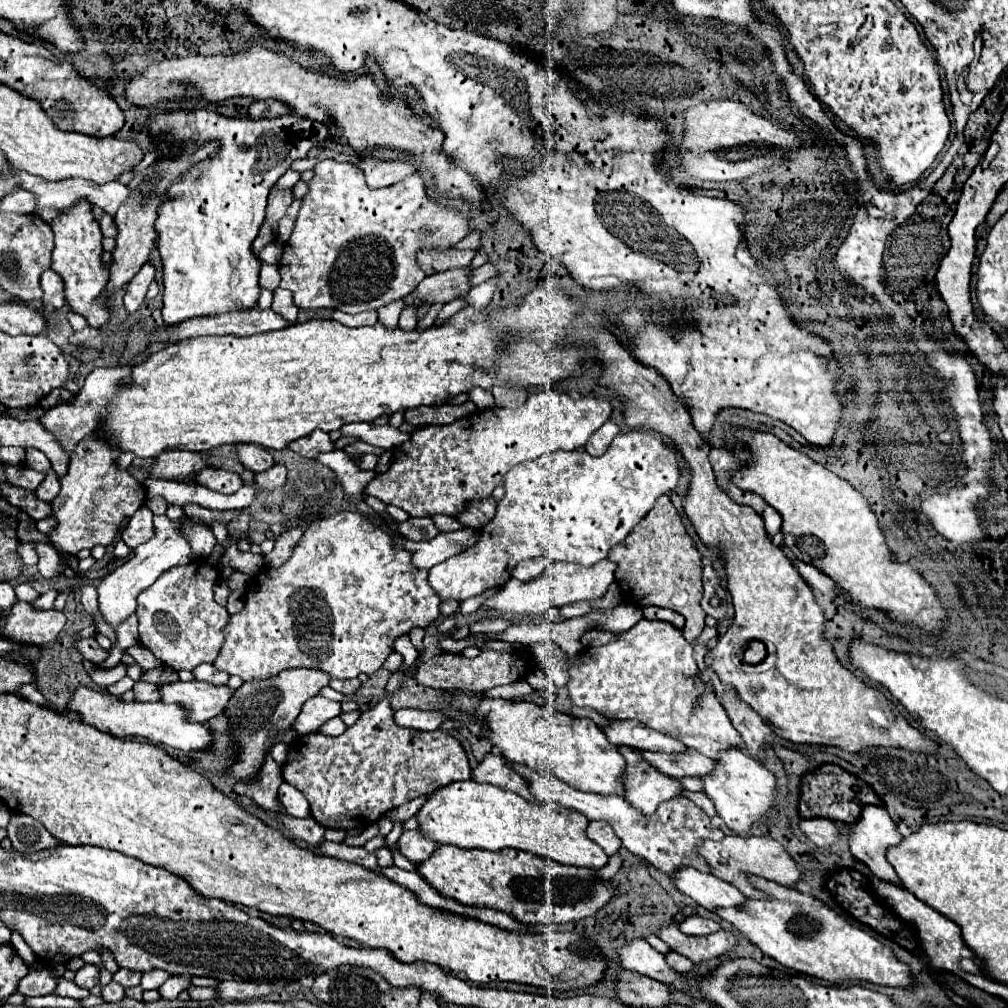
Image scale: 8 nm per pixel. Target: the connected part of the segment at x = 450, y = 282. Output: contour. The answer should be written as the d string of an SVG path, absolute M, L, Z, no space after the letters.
M453 269L445 273L427 275L411 293L421 303L449 303L461 293L469 291L471 269Z

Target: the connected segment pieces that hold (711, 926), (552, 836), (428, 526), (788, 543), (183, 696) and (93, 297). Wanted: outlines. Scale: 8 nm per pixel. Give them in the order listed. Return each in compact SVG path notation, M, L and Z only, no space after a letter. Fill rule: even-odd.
M691 915L679 923L679 931L685 935L699 935L701 937L701 935L711 935L717 929L719 929L719 925L715 921L699 917L699 915Z
M473 779L455 781L427 795L423 807L415 813L421 835L433 839L441 845L457 845L457 847L479 847L479 849L521 849L527 853L537 853L549 857L557 863L589 867L597 871L605 867L609 857L585 837L587 817L561 807L559 803L543 803L541 807L531 805L523 797L513 791L499 789L495 785L475 783Z
M423 517L423 519L407 519L403 523L397 523L397 531L401 535L405 535L405 539L409 541L425 541L425 539L433 539L439 531L433 523L433 519Z
M733 427L733 435L749 451L753 461L737 469L739 463L733 459L731 451L717 449L717 453L709 453L717 485L735 503L751 505L765 521L769 537L781 529L783 547L791 549L799 561L811 563L837 581L837 585L849 593L853 603L859 603L861 607L883 609L899 621L913 621L927 633L943 629L945 611L937 601L935 591L915 569L899 565L893 559L893 553L885 545L877 517L859 491L771 433Z
M193 679L189 683L163 683L159 685L159 693L163 703L177 703L185 707L191 723L203 723L225 709L225 703L229 701L233 689L227 685L215 687L211 683Z
M79 199L69 209L61 211L53 221L51 229L55 233L55 249L53 249L53 263L51 269L57 271L65 281L65 295L67 303L75 313L87 317L89 325L101 327L109 319L107 297L103 289L109 281L109 271L101 263L101 229L91 213L91 203L87 199Z

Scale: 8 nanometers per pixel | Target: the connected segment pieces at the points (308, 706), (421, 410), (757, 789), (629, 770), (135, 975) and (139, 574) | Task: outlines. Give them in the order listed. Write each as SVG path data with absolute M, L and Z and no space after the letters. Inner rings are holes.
M321 695L311 697L311 699L303 705L299 717L295 719L293 729L295 729L299 735L315 733L315 731L319 731L319 727L321 727L325 721L337 717L339 713L341 713L341 703L329 701L329 699L321 697Z
M467 401L463 405L429 405L429 407L415 407L405 411L405 421L411 425L449 425L455 419L471 415L475 411L475 403Z
M729 747L719 753L715 767L709 775L701 777L703 793L713 801L717 815L725 821L725 825L739 835L757 835L757 821L763 821L773 807L775 797L775 777L765 769L757 759L745 755L741 749Z
M621 745L619 751L627 759L627 767L619 779L623 787L623 797L643 815L651 815L659 803L679 795L679 781L661 775L657 769L649 767L649 763L643 763L643 759L631 747Z
M119 969L117 973L113 973L113 981L117 981L123 987L133 987L139 985L141 973L139 971L131 971L131 969Z
M155 515L153 517L153 523L155 523L153 539L143 543L143 545L139 545L139 547L135 547L133 557L129 557L123 565L119 565L113 573L109 573L101 581L101 585L97 587L97 591L99 591L99 615L105 619L105 623L111 629L117 629L129 615L135 613L135 609L137 609L137 595L145 587L153 585L163 571L167 571L169 567L175 567L175 565L185 565L185 563L189 563L195 557L195 553L191 551L189 543L179 533L181 523L187 521L187 519L201 521L197 517L187 517L185 515L179 523L175 523L175 521L169 521L167 515Z

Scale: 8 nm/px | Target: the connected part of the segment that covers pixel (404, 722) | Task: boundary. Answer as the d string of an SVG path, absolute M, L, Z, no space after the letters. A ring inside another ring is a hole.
M399 709L393 715L393 721L407 729L433 731L443 723L443 715L439 711L419 711L419 709Z

